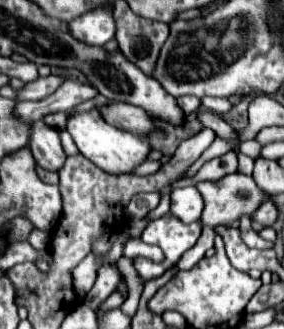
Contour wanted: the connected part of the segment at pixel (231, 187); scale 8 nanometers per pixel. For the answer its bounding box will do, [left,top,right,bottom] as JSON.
[177,173,265,270]

